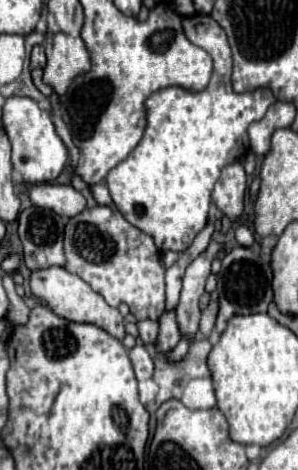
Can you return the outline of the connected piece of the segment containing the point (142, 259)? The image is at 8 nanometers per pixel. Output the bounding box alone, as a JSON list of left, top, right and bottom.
[64,206,164,320]

